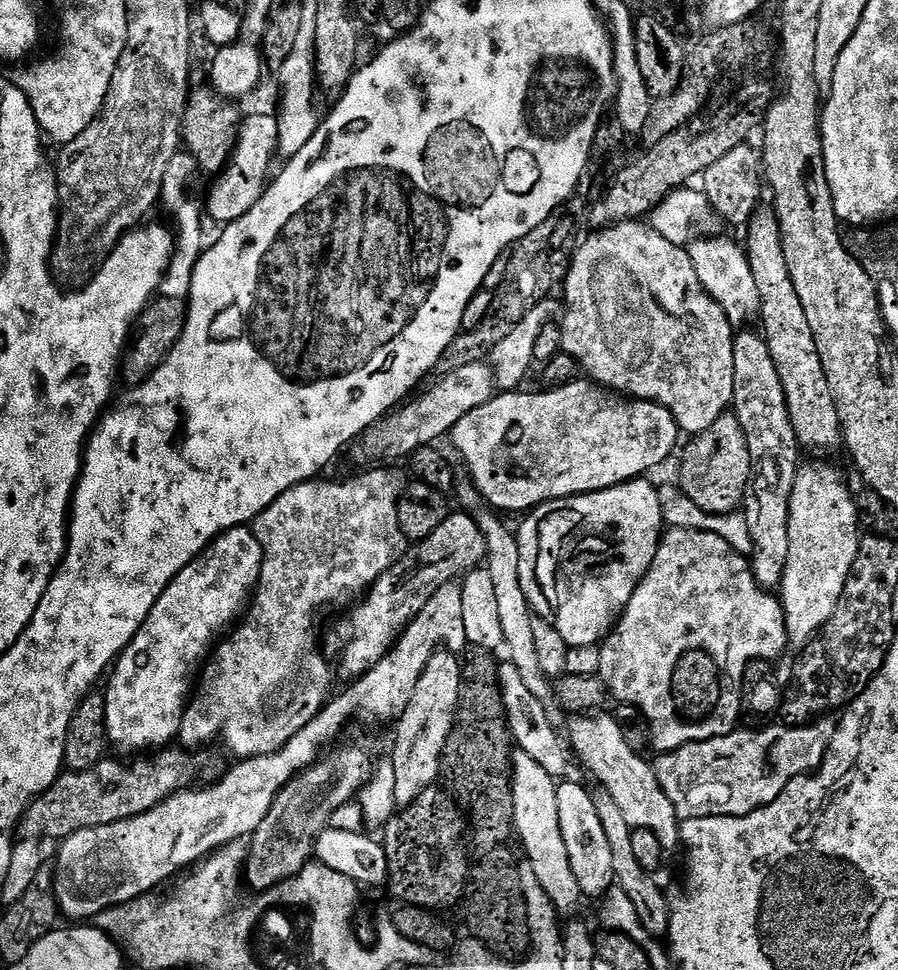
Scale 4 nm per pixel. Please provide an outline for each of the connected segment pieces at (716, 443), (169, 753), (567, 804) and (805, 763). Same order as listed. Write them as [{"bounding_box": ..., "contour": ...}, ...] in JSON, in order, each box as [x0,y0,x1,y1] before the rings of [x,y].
[{"bounding_box":[680,414,752,516],"contour":[[[735,414],[722,415],[718,422],[714,422],[714,426],[693,435],[689,440],[692,441],[680,464],[680,491],[703,512],[712,516],[729,516],[743,505],[744,497],[748,494],[748,484],[752,480],[750,450],[742,422],[738,422]]]},{"bounding_box":[18,746,226,842],"contour":[[[168,746],[153,756],[156,756],[153,760],[136,758],[131,763],[105,758],[98,766],[85,772],[65,771],[29,804],[18,821],[19,835],[24,835],[21,837],[28,842],[44,842],[44,839],[63,842],[78,830],[122,822],[158,806],[179,792],[189,791],[201,782],[215,781],[226,768],[226,764],[218,757],[211,756],[208,750],[185,750],[180,746]]]},{"bounding_box":[556,783,613,897],"contour":[[[561,783],[556,789],[558,794],[558,818],[562,838],[566,842],[566,850],[570,854],[570,866],[574,870],[574,878],[578,878],[578,886],[585,897],[603,897],[613,887],[612,859],[610,858],[610,842],[606,842],[606,830],[602,830],[602,822],[598,818],[598,810],[594,810],[592,792],[580,784]]]},{"bounding_box":[654,718,836,821],"contour":[[[821,718],[799,726],[760,726],[757,727],[760,728],[757,732],[734,730],[718,738],[695,740],[693,744],[687,744],[673,752],[657,755],[657,760],[654,760],[656,778],[681,821],[703,816],[745,816],[756,808],[765,808],[767,804],[774,802],[790,781],[815,772],[826,758],[836,726],[835,719]]]}]

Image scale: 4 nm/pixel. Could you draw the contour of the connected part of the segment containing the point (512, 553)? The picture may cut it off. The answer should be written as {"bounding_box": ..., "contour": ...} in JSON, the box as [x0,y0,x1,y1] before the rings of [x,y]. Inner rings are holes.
{"bounding_box":[475,511,550,701],"contour":[[[495,511],[475,513],[476,525],[479,526],[488,547],[486,567],[494,582],[494,595],[498,597],[498,615],[502,621],[503,647],[508,648],[507,659],[518,666],[518,674],[522,674],[522,682],[526,682],[526,690],[539,700],[547,701],[550,696],[550,680],[542,674],[542,666],[538,666],[538,654],[534,651],[534,632],[530,627],[533,618],[532,607],[528,604],[526,594],[522,590],[520,571],[518,570],[518,546],[513,529],[508,529]]]}

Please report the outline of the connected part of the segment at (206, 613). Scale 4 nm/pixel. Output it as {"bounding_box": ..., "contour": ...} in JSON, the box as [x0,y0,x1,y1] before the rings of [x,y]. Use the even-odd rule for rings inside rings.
{"bounding_box":[103,526,262,758],"contour":[[[241,526],[217,536],[168,583],[158,602],[150,610],[146,622],[128,647],[120,653],[107,677],[108,692],[103,693],[103,698],[106,702],[108,743],[121,752],[121,757],[132,758],[137,754],[147,753],[144,752],[147,748],[163,749],[179,737],[184,709],[193,695],[202,665],[209,659],[214,641],[223,637],[249,607],[256,585],[260,583],[261,570],[262,546],[258,546],[258,538],[251,527]]]}

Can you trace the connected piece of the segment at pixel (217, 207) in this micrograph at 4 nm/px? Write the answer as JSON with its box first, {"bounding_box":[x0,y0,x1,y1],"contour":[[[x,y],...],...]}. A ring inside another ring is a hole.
{"bounding_box":[206,116,280,226],"contour":[[[252,116],[243,121],[240,126],[240,135],[236,142],[236,148],[232,152],[232,159],[228,161],[228,167],[219,173],[216,185],[208,192],[208,204],[206,200],[206,212],[220,223],[220,226],[232,224],[242,214],[246,214],[262,198],[264,189],[270,183],[270,173],[273,171],[272,159],[277,159],[280,139],[278,138],[279,119],[272,116]]]}

